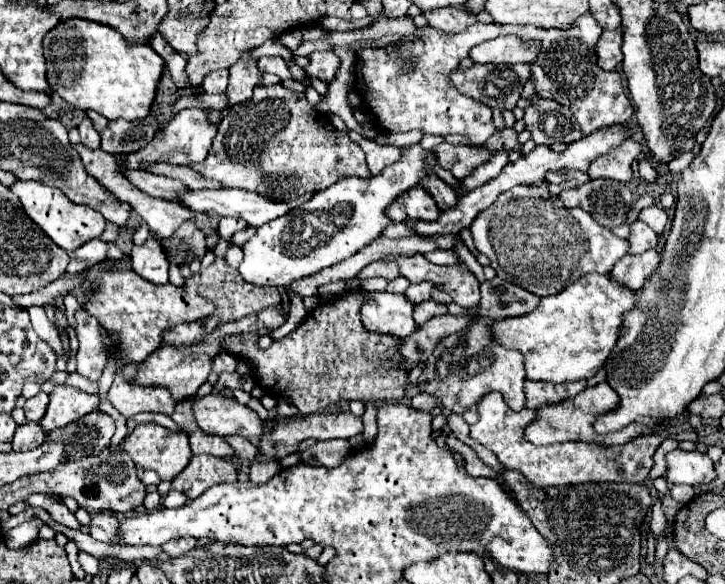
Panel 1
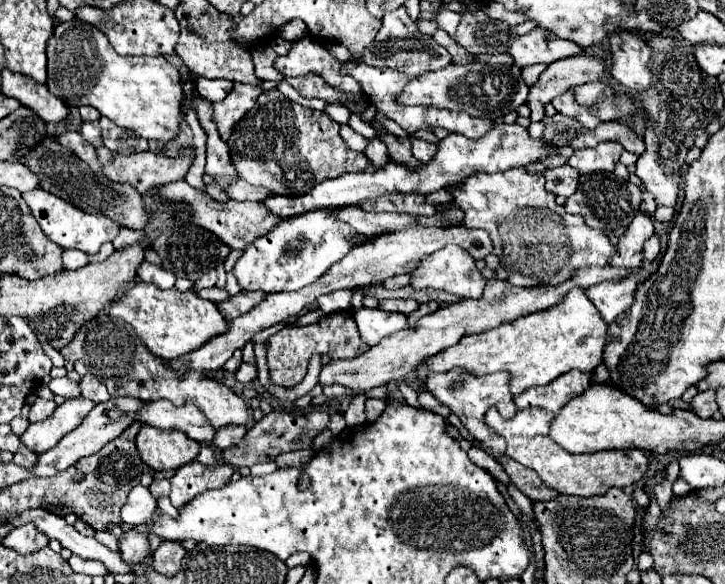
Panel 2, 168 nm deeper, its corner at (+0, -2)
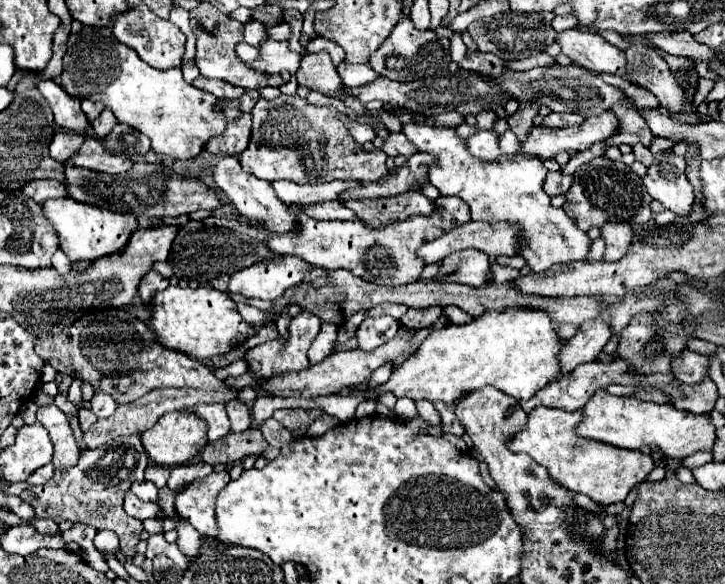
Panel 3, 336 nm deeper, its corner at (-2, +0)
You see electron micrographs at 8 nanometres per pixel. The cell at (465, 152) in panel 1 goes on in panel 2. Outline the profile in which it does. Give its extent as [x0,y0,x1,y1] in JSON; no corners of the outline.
[411,139,437,163]

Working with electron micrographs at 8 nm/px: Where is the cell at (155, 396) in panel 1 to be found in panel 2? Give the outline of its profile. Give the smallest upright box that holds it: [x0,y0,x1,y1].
[137,399,215,445]

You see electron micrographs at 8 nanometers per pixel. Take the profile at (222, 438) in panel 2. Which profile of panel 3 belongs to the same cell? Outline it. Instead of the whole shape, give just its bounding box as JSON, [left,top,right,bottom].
[225,399,251,433]

